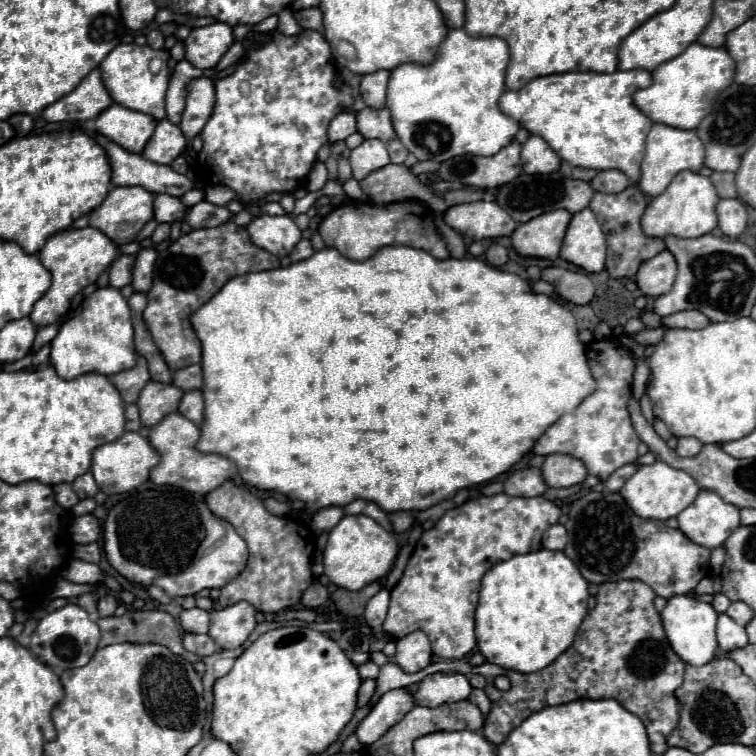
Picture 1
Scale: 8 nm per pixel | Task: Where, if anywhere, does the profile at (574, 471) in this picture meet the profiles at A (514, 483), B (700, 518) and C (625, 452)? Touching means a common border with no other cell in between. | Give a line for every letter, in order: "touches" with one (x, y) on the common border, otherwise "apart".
A: touches (543, 478)
B: apart
C: touches (571, 455)

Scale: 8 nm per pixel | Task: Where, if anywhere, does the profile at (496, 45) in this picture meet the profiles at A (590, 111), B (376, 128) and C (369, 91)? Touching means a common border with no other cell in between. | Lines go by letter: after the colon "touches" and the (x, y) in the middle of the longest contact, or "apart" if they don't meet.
A: touches (505, 113)
B: touches (391, 121)
C: touches (386, 88)

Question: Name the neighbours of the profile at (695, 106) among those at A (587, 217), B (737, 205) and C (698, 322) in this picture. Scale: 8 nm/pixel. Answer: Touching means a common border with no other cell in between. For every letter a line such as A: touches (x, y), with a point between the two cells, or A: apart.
A: apart
B: apart
C: apart

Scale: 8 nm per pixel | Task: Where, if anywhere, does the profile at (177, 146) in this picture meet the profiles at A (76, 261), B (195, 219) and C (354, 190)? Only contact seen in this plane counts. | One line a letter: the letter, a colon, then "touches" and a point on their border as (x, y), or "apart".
A: apart
B: apart
C: apart

